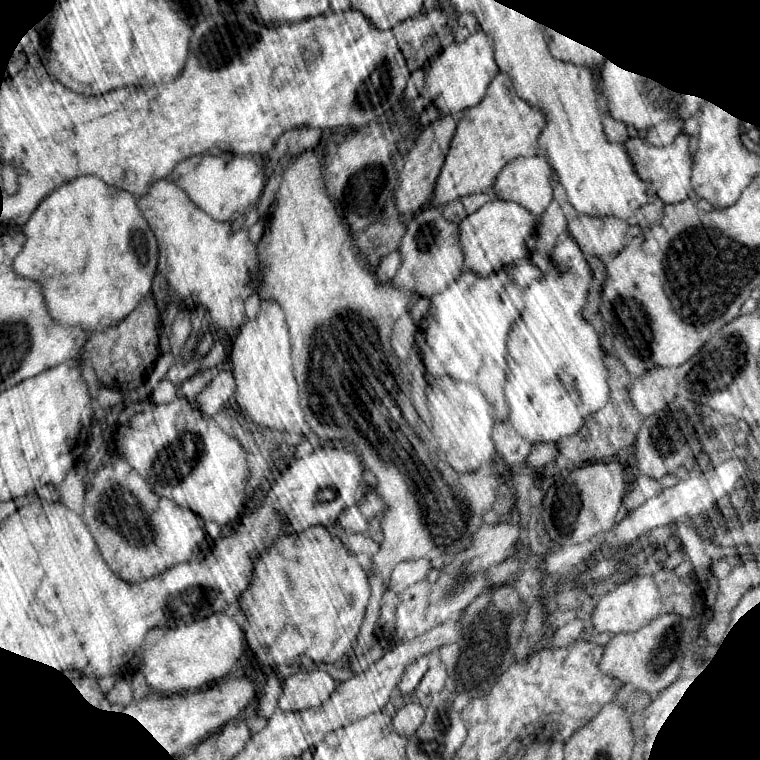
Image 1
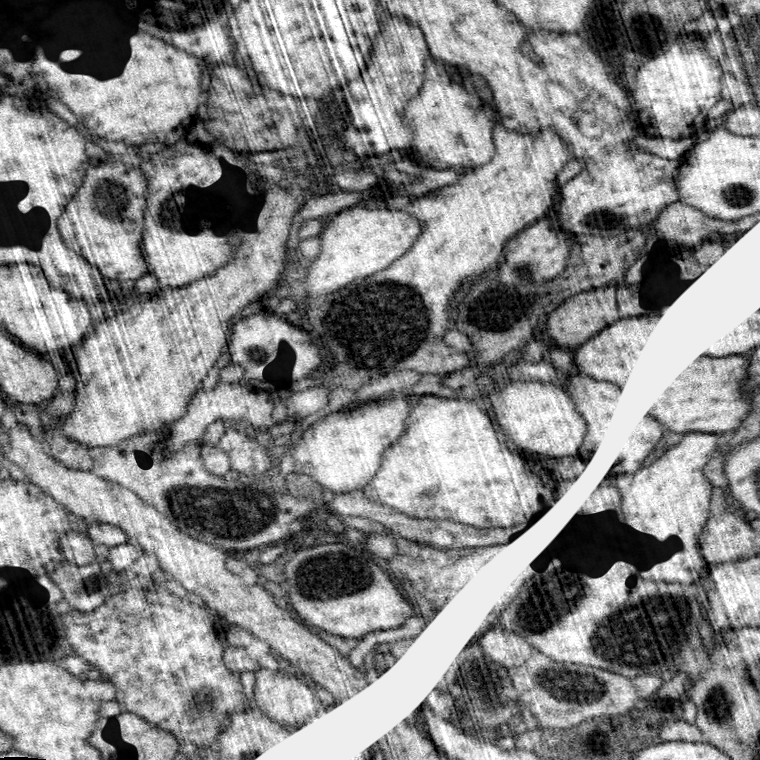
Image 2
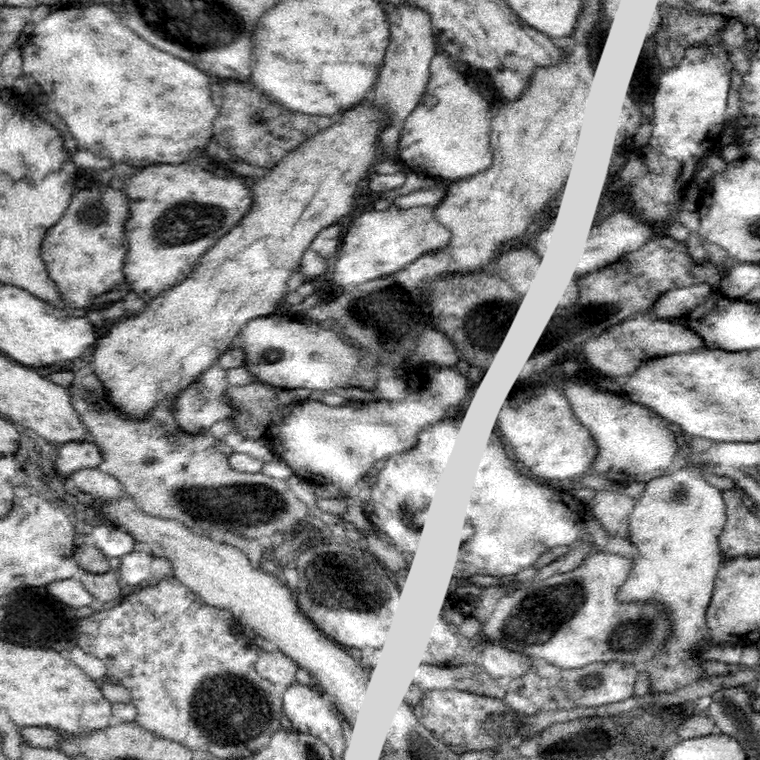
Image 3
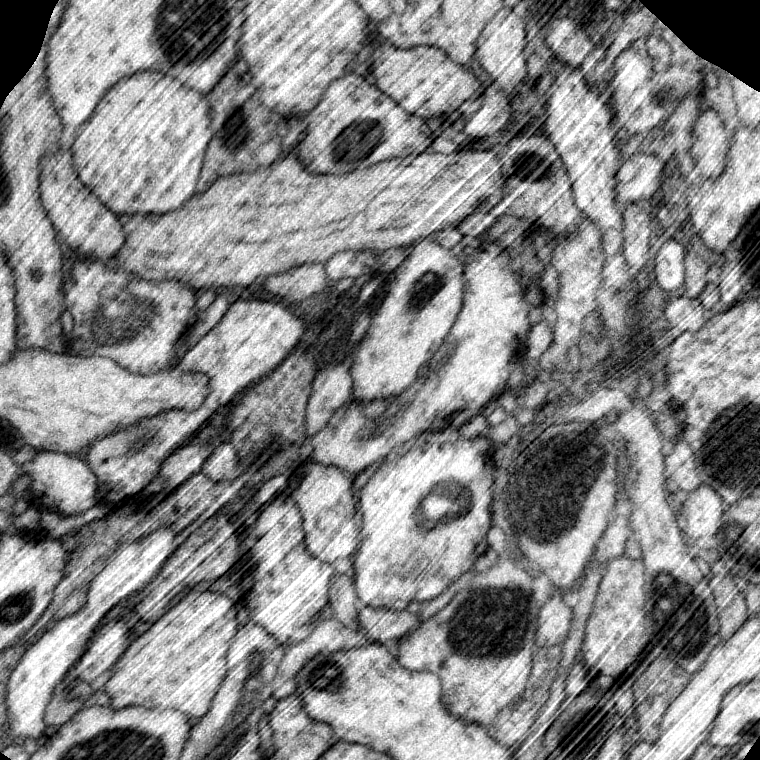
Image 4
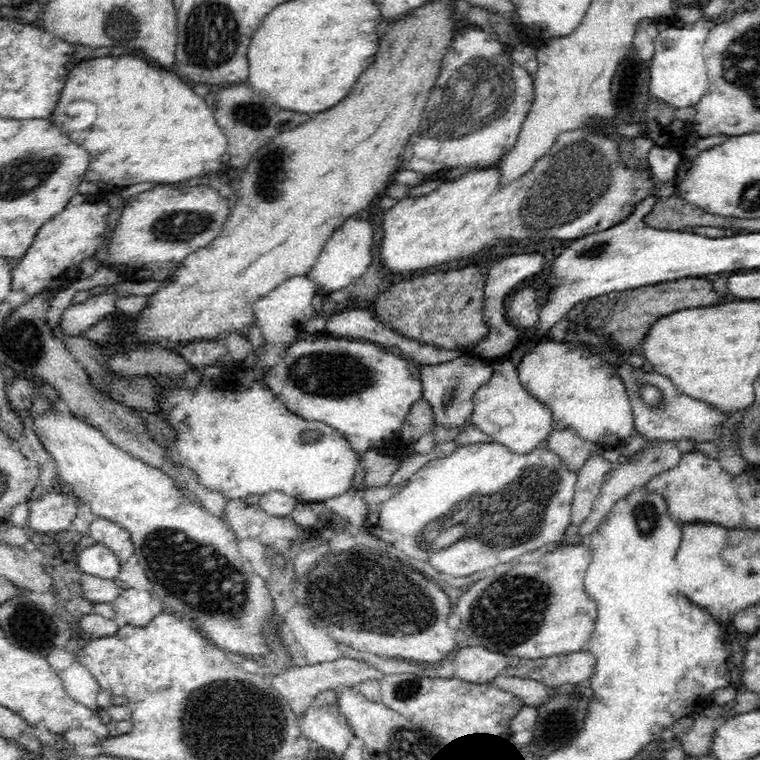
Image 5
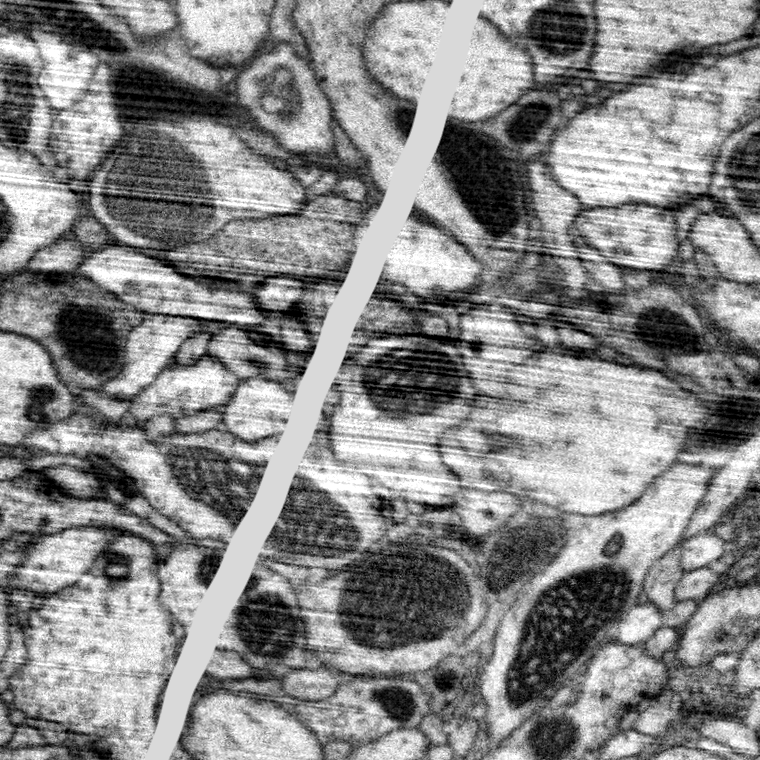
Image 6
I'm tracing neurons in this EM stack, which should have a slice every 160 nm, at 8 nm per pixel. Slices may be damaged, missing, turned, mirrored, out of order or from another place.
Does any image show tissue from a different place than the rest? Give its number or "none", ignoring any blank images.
none

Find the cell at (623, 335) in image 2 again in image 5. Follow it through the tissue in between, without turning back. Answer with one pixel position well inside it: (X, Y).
(713, 353)

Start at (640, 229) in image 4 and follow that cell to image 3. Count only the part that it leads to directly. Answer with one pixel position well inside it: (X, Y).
(92, 481)

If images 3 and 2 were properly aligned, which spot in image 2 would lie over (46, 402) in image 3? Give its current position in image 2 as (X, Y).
(42, 383)

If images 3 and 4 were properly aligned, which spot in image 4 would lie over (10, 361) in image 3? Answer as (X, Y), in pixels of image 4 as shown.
(546, 81)

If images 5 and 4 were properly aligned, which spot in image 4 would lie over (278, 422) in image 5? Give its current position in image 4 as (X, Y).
(477, 296)

